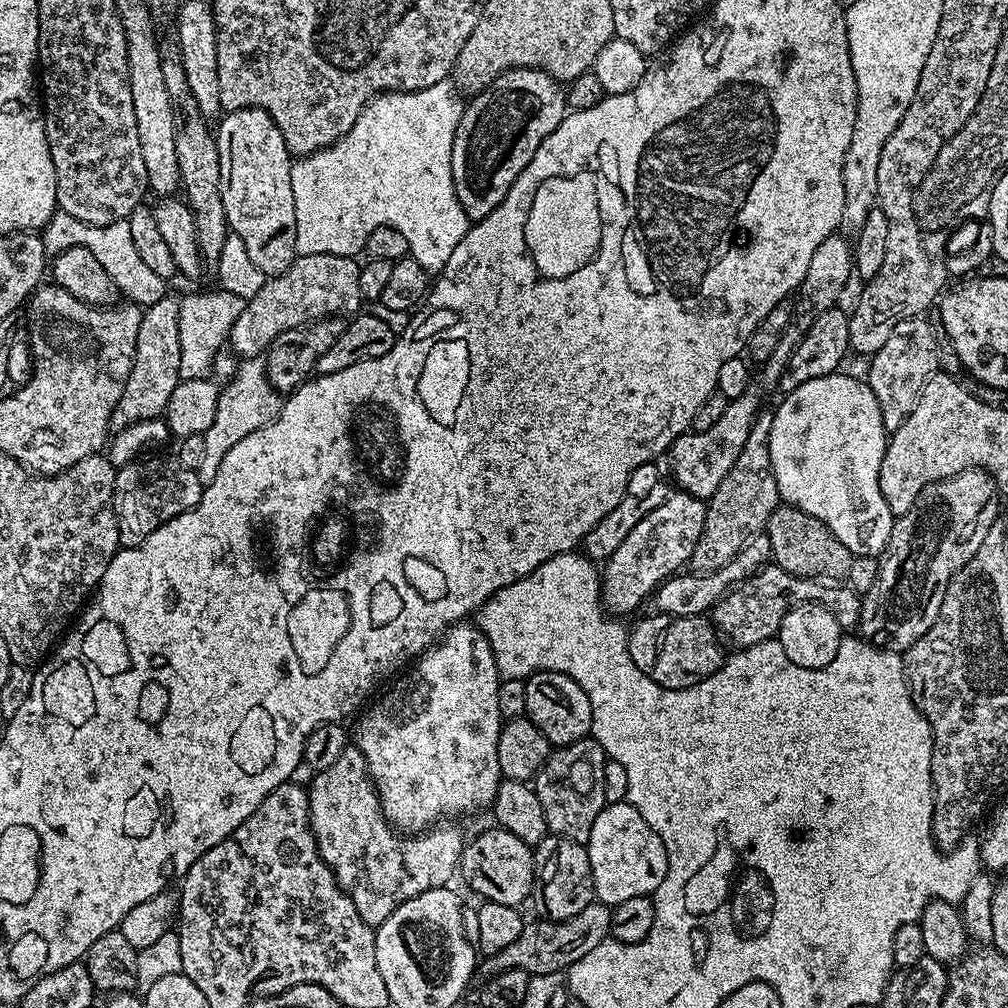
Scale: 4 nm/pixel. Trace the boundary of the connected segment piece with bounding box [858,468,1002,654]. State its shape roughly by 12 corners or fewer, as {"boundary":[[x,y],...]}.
{"boundary":[[982,468],[895,517],[858,632],[907,652],[998,523]]}

